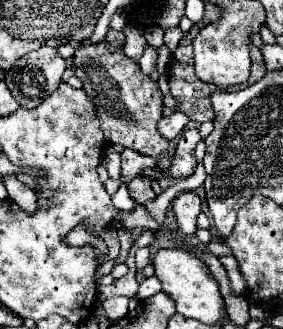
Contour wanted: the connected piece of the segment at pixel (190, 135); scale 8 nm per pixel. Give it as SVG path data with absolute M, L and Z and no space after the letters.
M185 129L183 139L179 139L179 149L175 151L175 157L173 157L173 163L171 163L171 171L169 171L171 177L185 179L185 177L193 175L195 165L197 165L195 145L199 141L201 141L201 135L199 135L197 129Z

